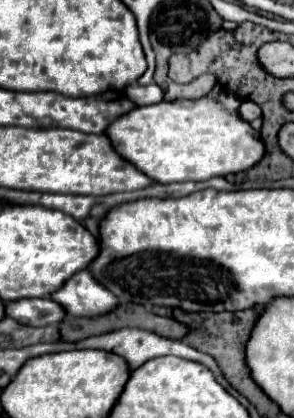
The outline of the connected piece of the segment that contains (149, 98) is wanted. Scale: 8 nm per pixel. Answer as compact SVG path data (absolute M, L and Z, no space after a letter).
M156 83L146 85L146 87L130 85L130 87L126 87L126 97L130 97L136 105L154 105L164 99L164 93Z

